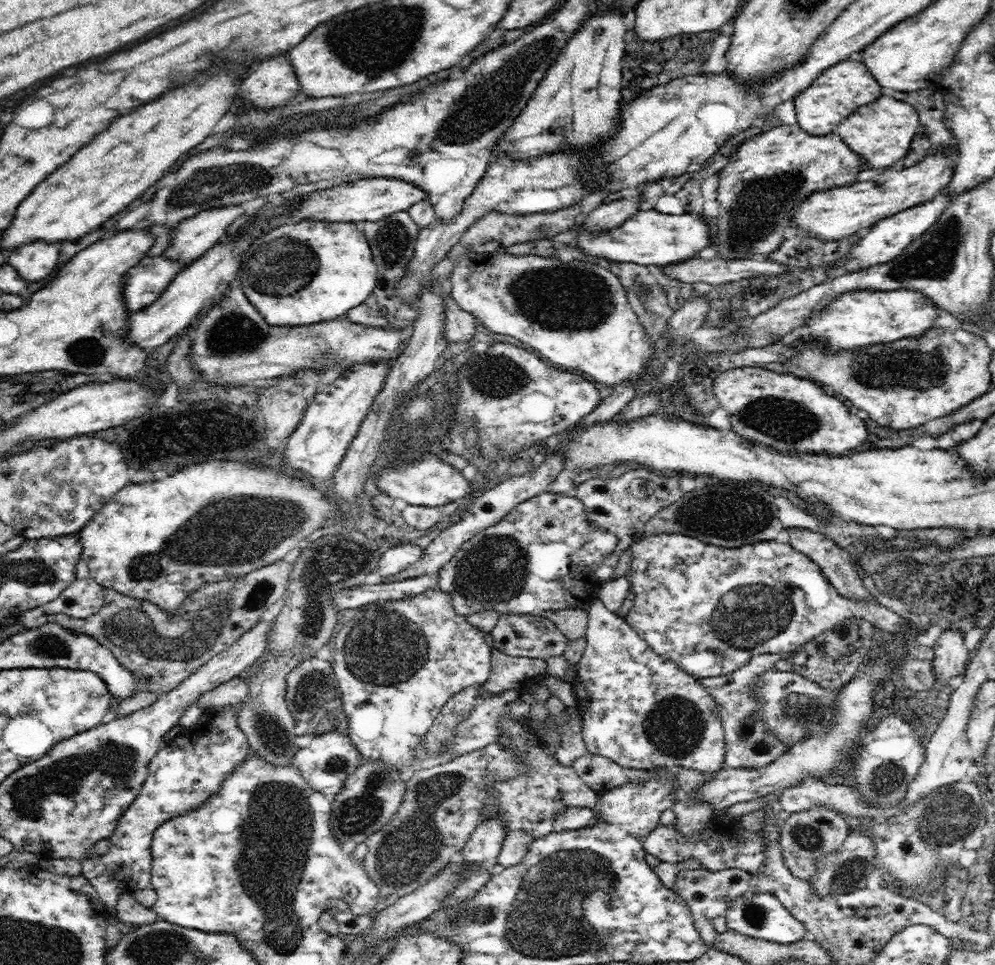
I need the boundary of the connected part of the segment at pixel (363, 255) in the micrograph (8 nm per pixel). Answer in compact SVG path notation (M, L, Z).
M302 220L302 222L298 222L298 224L282 224L280 228L264 231L262 234L258 235L260 238L253 238L246 250L242 252L240 256L240 269L236 278L240 279L242 288L244 288L246 296L248 296L248 300L260 310L260 314L262 314L266 322L272 326L297 327L298 325L321 323L322 321L329 321L346 316L350 308L362 304L362 302L370 296L376 284L378 284L376 263L373 261L372 252L370 252L370 246L368 246L368 240L366 240L366 236L364 236L364 229L360 228L360 226L363 226L362 222L356 224L342 224L342 222Z

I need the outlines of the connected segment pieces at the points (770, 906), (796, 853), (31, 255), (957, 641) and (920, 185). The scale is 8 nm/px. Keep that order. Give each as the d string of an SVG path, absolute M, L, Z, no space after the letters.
M746 891L740 898L731 903L725 918L730 930L750 937L781 944L791 944L809 938L804 924L793 918L792 914L784 908L784 905L775 896L764 892L756 894L752 891Z
M816 805L808 811L800 811L790 815L787 819L783 819L780 825L780 848L790 873L800 879L812 879L816 861L842 846L846 836L848 836L850 826L850 820L834 809L828 810L822 805Z
M32 242L22 246L20 250L10 252L7 262L16 268L24 280L36 282L46 278L58 262L60 244L46 244L46 242Z
M946 628L933 645L933 671L936 679L935 691L944 690L946 682L962 675L967 668L969 651L964 635L957 628Z
M957 144L928 154L924 160L904 167L900 171L888 169L882 176L876 176L868 182L832 187L808 195L802 204L794 210L792 226L813 232L822 240L842 240L856 234L860 228L868 228L883 218L894 216L907 208L932 200L942 189L946 189L955 172L958 160Z

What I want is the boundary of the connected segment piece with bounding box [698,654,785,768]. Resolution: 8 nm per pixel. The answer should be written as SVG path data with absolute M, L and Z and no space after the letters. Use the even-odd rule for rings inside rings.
M762 654L753 656L748 664L738 670L725 675L699 679L702 687L714 697L722 728L724 729L726 754L724 766L732 768L762 768L774 762L780 755L785 754L785 744L766 728L762 715L762 704L755 699L755 682L758 676L774 668L777 660L783 659L782 655Z

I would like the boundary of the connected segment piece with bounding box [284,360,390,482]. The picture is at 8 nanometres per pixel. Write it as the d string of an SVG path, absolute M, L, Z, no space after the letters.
M366 360L343 371L322 392L315 394L304 410L302 421L288 440L284 460L314 478L331 480L330 476L346 455L350 442L355 438L374 397L382 390L384 372L390 360Z

